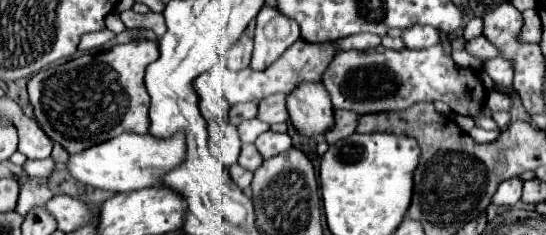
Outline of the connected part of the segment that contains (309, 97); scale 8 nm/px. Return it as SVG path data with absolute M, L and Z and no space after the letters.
M300 83L288 97L288 113L300 135L316 137L332 129L334 109L322 83Z

